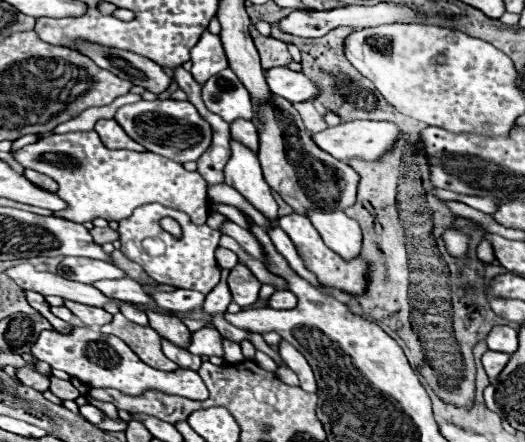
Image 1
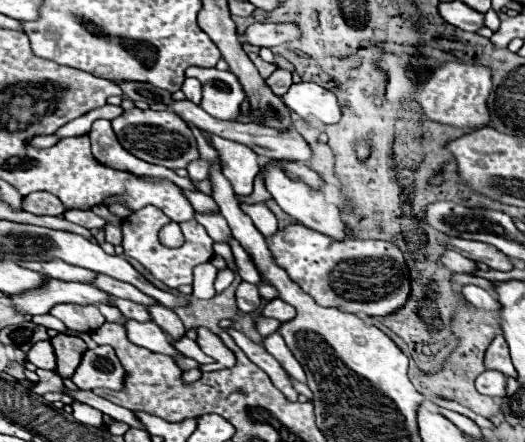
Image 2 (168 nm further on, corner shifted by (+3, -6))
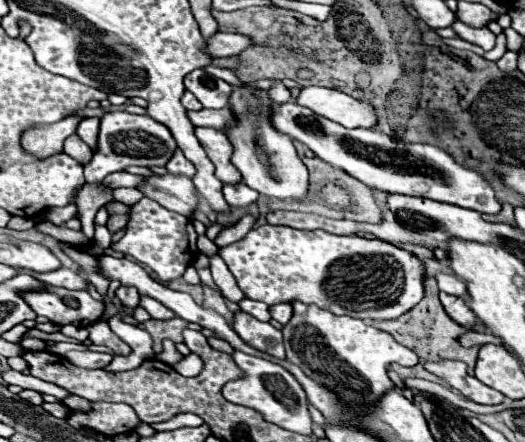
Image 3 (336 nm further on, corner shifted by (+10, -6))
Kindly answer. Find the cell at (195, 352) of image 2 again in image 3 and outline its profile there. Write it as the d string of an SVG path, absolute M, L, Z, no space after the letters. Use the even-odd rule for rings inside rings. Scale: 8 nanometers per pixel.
M164 339L164 343L162 343L162 353L156 355L156 359L164 361L164 363L168 363L168 365L176 365L182 357L184 357L184 355L176 349L174 341L170 341L170 339Z

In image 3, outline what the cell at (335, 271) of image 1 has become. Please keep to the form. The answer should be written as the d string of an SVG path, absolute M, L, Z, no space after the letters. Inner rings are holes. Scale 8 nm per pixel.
M262 225L250 229L244 239L218 249L218 255L236 277L244 295L266 305L290 303L296 299L302 303L314 303L334 315L348 315L358 319L398 319L424 297L426 275L422 261L414 253L380 239L364 239L358 235L340 237L322 229L300 231L292 227Z

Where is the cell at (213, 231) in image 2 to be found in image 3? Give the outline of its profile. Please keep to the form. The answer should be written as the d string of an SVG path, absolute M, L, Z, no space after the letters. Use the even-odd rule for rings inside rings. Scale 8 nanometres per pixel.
M166 173L160 177L150 177L146 185L140 187L140 191L146 197L158 201L162 207L176 211L194 221L194 213L198 211L200 197L196 193L192 179Z

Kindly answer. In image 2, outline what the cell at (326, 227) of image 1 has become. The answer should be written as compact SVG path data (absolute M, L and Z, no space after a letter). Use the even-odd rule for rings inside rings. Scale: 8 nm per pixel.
M267 163L263 167L263 183L267 187L267 191L271 193L271 197L277 201L277 205L289 213L293 219L297 219L301 225L309 227L309 229L315 229L319 233L325 233L337 241L343 241L347 235L345 235L345 223L341 219L341 211L337 205L329 203L323 195L321 189L313 189L309 185L305 185L303 181L295 181L295 179L289 179L285 175L285 167L283 165L277 165L277 163Z

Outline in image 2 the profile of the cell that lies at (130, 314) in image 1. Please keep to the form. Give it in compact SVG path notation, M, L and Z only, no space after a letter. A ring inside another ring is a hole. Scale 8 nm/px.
M115 299L115 305L117 305L117 309L119 309L127 319L135 319L135 321L141 321L141 323L151 321L147 307L141 305L141 303L127 301L127 299Z

